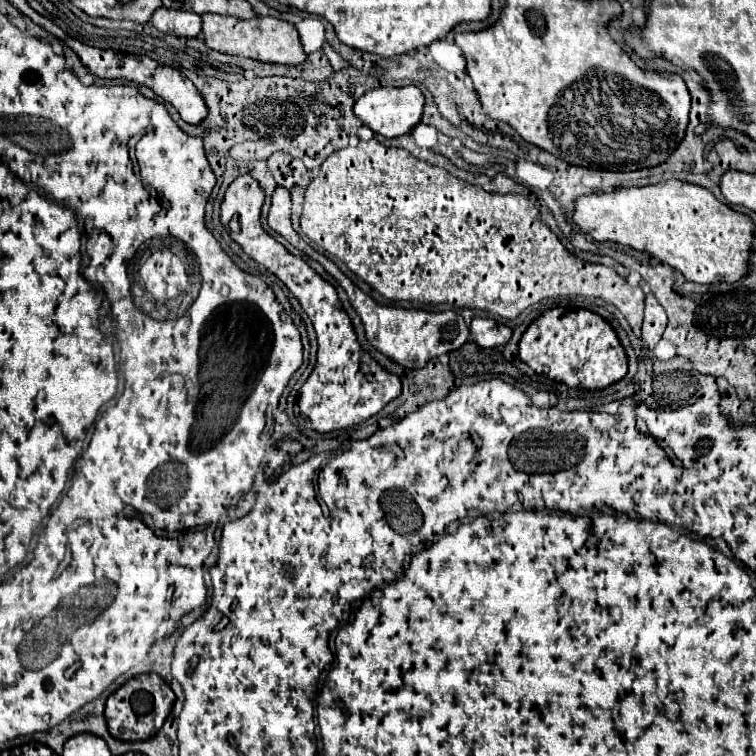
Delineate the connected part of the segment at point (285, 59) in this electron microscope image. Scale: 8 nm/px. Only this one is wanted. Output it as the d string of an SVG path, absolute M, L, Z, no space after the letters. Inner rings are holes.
M203 14L203 38L205 44L213 50L243 56L259 62L275 62L275 64L301 64L307 54L303 52L303 44L299 40L297 28L285 20L271 16L257 16L251 20L239 20L221 14Z

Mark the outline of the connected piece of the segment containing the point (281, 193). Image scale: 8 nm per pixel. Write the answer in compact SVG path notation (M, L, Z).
M277 188L273 194L273 204L269 212L269 226L279 232L283 238L287 238L293 246L301 246L299 234L291 226L291 198L287 188Z

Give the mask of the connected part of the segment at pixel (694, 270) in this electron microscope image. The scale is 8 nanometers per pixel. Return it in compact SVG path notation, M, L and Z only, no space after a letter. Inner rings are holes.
M669 180L655 186L643 186L643 188L617 188L613 192L605 194L591 194L577 200L575 224L581 228L581 232L589 234L597 242L617 242L631 246L635 250L647 252L649 256L661 260L663 264L669 264L671 268L679 270L689 282L695 284L715 284L715 282L739 282L743 276L749 274L749 256L751 256L751 244L755 238L755 224L753 220L743 214L729 208L725 202L717 200L707 188L687 184L681 180Z

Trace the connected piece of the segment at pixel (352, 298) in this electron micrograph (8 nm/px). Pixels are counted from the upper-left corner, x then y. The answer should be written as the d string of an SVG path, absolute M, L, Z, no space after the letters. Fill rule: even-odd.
M309 252L309 256L313 256L315 260L319 260L323 264L323 268L345 288L349 302L353 304L353 308L357 310L357 314L361 316L365 330L367 330L367 338L369 342L383 354L387 354L389 358L393 358L395 362L399 362L403 368L413 370L413 368L423 368L431 358L453 352L457 348L461 348L467 338L469 338L469 326L465 324L463 316L447 310L447 312L427 312L427 310L415 310L415 308L397 308L397 306L383 306L377 304L369 294L365 294L359 286L355 286L329 258L317 254L317 252Z

